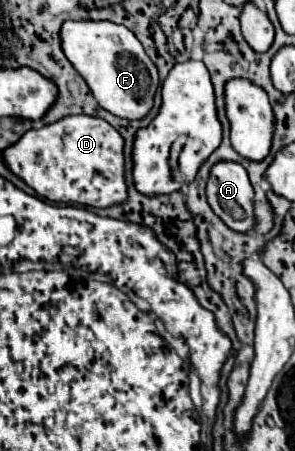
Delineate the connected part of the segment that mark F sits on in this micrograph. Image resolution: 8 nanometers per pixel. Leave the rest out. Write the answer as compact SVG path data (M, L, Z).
M66 20L60 28L60 44L70 64L86 80L100 108L128 120L140 120L148 114L148 110L154 104L154 94L158 88L158 72L152 60L146 56L138 38L126 26L114 24L110 20Z

